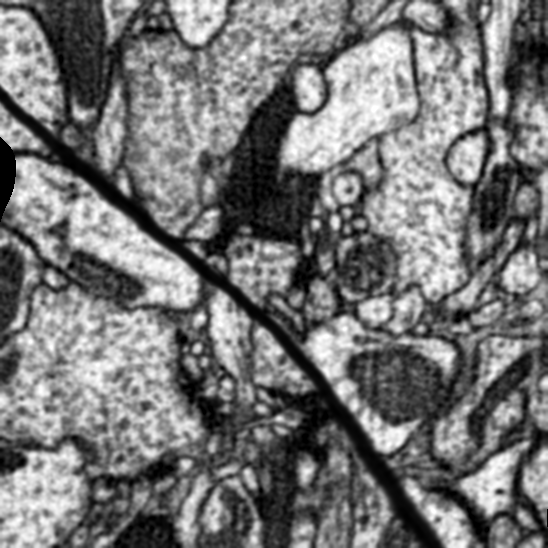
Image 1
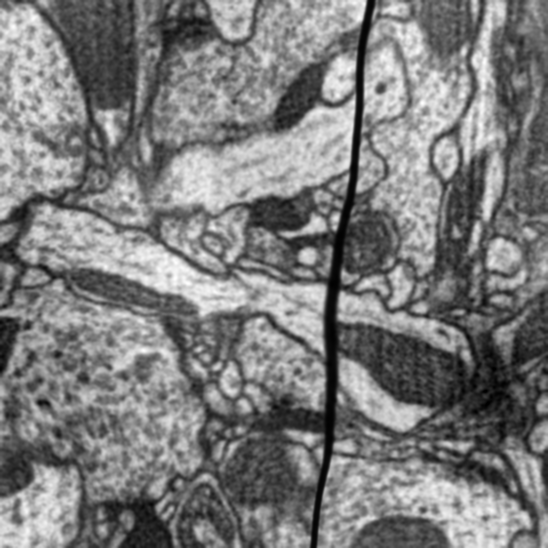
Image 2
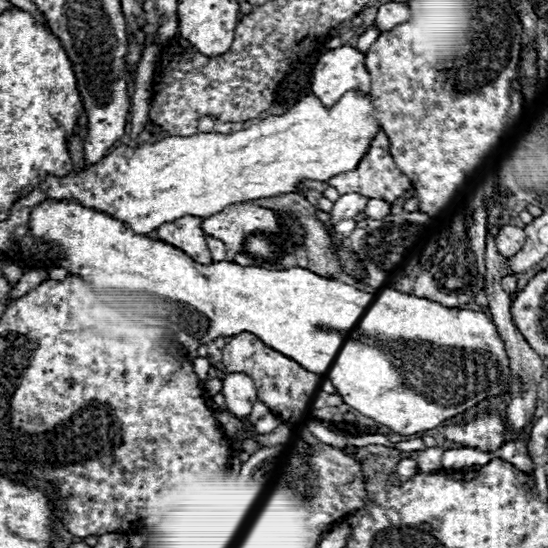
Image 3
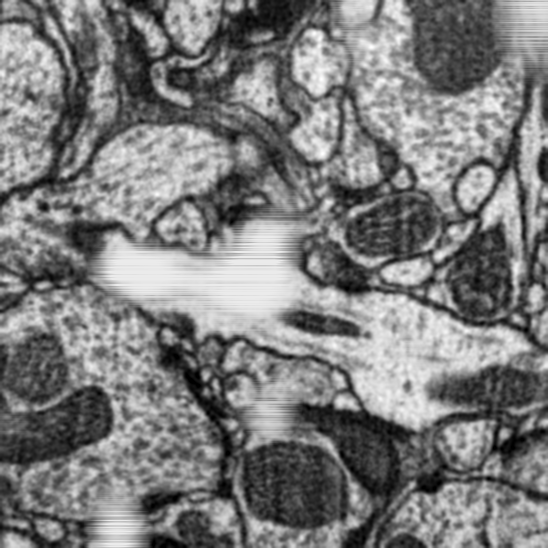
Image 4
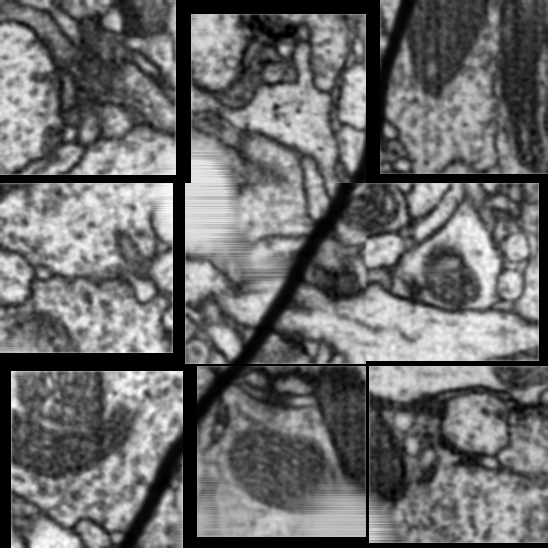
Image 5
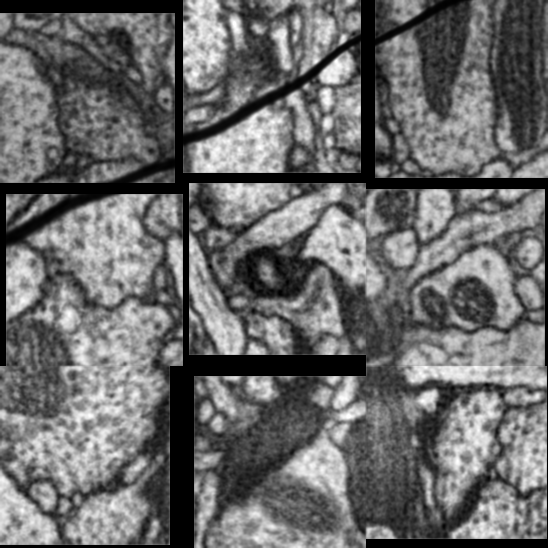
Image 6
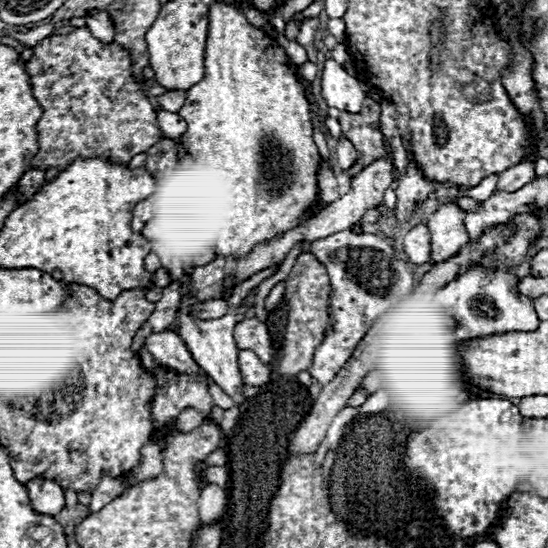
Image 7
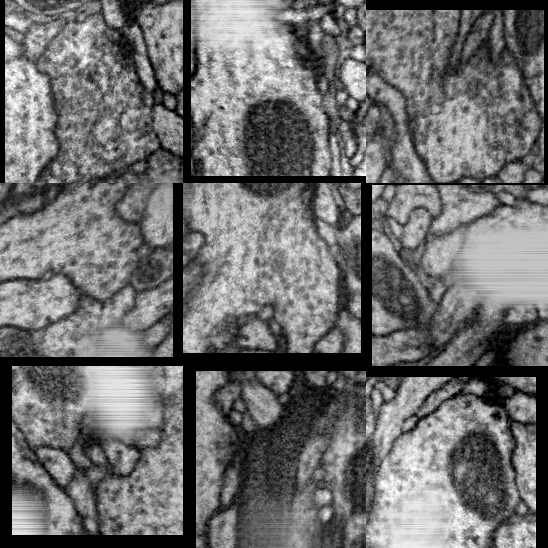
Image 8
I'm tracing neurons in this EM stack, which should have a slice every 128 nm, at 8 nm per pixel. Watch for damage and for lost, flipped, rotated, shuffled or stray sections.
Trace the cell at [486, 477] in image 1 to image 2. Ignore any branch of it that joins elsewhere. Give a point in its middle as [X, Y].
[543, 435]

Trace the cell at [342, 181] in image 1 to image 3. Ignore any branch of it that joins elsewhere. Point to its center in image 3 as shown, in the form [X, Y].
[351, 206]

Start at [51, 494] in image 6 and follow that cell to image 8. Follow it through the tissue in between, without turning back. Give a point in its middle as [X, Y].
[60, 467]

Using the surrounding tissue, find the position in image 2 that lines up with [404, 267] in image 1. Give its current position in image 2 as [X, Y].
[394, 254]

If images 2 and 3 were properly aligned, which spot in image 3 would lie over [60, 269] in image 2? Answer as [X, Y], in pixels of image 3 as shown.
[65, 270]

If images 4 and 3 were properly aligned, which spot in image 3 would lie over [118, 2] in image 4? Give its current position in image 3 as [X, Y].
[124, 8]

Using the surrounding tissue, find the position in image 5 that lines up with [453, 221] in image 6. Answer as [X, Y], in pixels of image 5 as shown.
[440, 216]

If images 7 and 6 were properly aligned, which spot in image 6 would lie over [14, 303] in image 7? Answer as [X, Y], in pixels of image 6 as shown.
[13, 303]

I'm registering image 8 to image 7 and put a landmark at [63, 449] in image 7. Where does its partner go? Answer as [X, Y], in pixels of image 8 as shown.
[77, 436]

